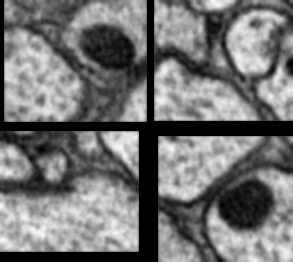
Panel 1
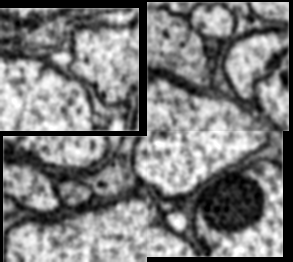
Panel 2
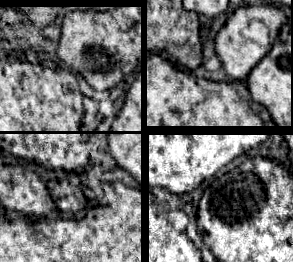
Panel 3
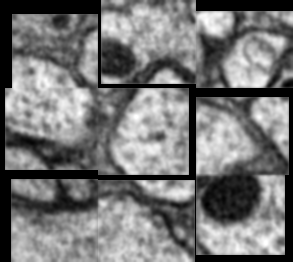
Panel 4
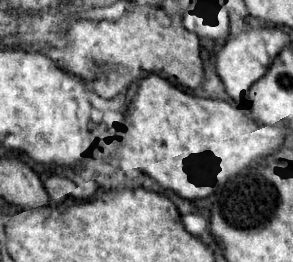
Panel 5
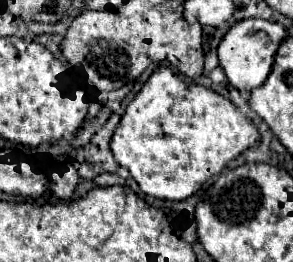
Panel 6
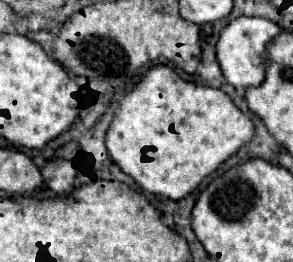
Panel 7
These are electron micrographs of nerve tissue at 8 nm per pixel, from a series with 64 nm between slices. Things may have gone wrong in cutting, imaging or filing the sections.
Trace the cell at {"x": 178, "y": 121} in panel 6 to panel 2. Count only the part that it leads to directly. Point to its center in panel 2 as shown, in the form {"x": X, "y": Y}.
{"x": 179, "y": 136}

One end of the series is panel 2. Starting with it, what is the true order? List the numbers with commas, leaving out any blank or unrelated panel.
2, 5, 3, 4, 6, 1, 7

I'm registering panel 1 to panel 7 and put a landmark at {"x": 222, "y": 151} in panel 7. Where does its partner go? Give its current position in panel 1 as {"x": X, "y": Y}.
{"x": 233, "y": 155}

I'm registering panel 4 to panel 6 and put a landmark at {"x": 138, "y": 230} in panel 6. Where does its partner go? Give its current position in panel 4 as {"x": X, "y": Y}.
{"x": 137, "y": 235}

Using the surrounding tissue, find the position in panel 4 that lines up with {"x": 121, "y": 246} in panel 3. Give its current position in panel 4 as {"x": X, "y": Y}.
{"x": 121, "y": 238}

